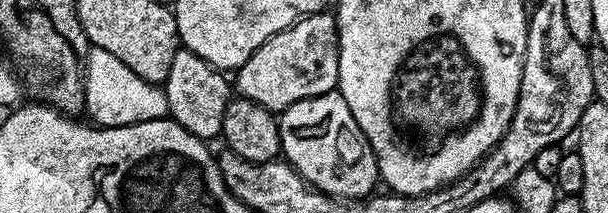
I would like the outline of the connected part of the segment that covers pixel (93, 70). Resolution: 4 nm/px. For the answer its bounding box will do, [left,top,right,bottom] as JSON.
[84,48,170,127]

